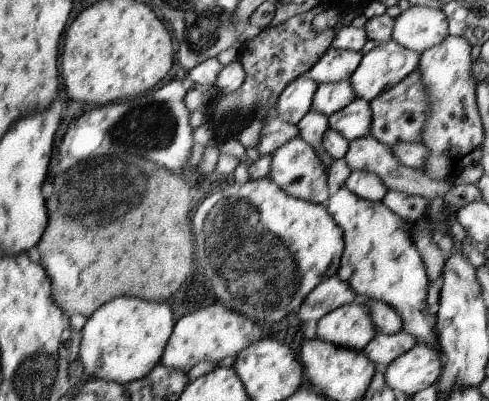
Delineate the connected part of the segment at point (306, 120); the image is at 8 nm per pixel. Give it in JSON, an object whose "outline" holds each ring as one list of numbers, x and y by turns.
{"outline":[[310,109,302,119,297,123,299,136,306,140,313,148,322,165,327,166,327,171,333,162,333,159,326,153,326,149,322,147,322,137,328,127,328,117,324,113,318,113,314,109]]}

